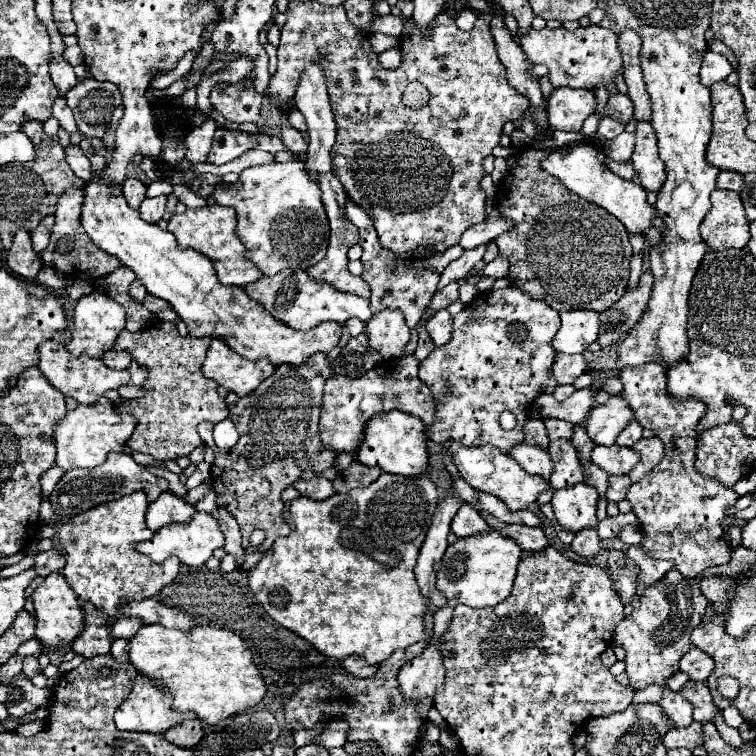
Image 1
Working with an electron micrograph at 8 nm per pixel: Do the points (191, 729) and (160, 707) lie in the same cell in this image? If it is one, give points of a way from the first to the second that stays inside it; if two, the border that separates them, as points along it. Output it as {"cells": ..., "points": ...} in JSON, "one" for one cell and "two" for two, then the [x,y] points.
{"cells":"two","points":[[164,735],[170,728],[173,728],[174,726],[177,726],[178,724],[185,722],[186,720],[193,720],[197,717]]}

